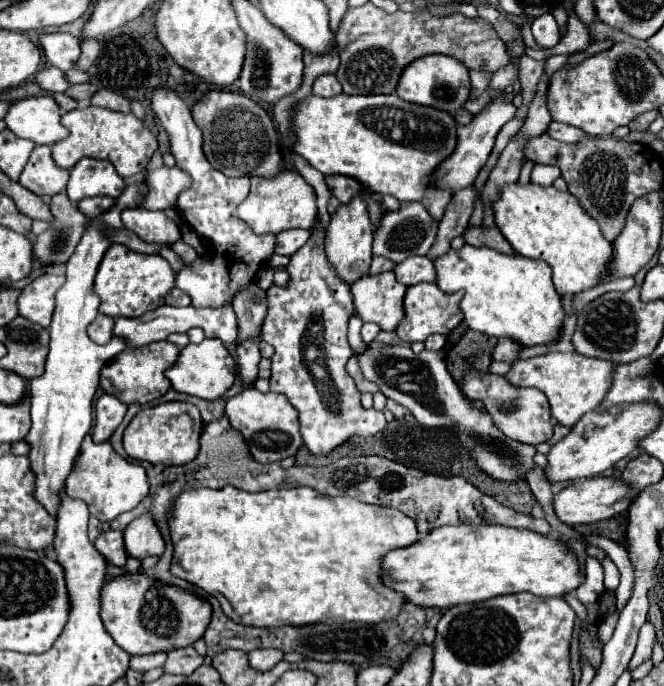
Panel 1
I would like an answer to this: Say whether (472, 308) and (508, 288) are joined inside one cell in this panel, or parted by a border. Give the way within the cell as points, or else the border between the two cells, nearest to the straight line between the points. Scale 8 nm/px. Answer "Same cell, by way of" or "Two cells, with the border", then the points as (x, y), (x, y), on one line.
Same cell, by way of (475, 313), (496, 292)

